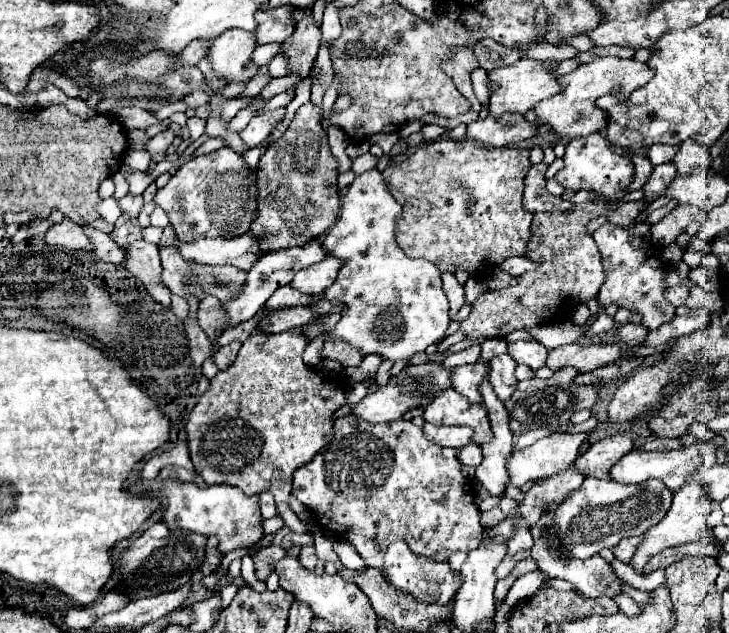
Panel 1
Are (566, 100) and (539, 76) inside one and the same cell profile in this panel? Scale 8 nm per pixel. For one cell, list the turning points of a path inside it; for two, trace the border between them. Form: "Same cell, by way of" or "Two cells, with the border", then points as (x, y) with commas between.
Two cells, with the border (533, 108), (538, 102), (547, 100), (561, 92), (557, 77)

